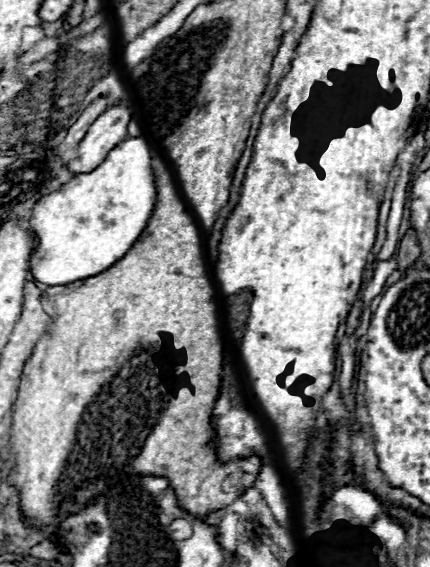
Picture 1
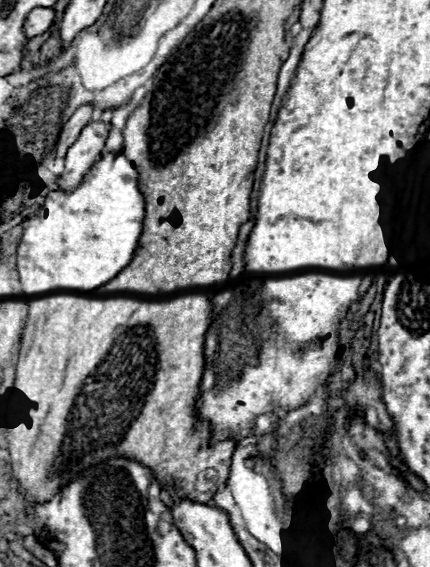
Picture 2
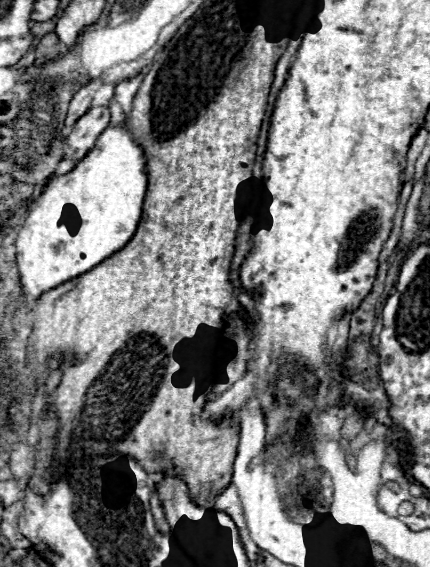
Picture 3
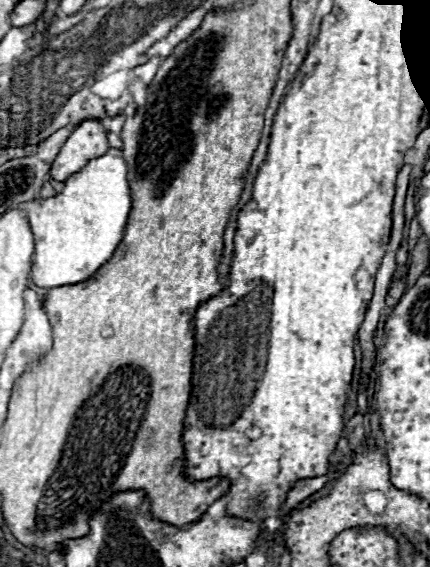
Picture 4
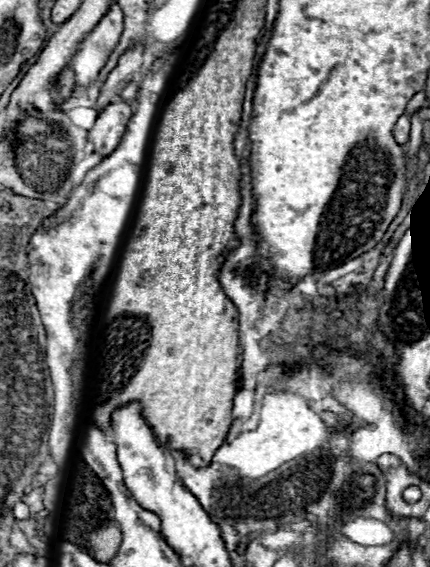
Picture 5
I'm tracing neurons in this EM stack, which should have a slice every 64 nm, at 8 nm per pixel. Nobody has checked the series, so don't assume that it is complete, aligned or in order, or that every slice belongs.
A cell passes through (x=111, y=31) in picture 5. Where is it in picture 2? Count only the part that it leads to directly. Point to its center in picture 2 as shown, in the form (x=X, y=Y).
(x=83, y=12)

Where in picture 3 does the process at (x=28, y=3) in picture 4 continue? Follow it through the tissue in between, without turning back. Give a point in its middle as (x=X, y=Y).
(x=45, y=9)

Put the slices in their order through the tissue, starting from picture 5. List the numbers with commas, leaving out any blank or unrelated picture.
5, 3, 2, 1, 4

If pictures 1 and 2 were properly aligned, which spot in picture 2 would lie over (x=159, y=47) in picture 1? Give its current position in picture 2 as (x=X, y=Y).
(x=181, y=50)

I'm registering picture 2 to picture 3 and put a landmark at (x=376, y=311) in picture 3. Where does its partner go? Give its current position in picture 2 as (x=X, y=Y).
(x=375, y=293)

